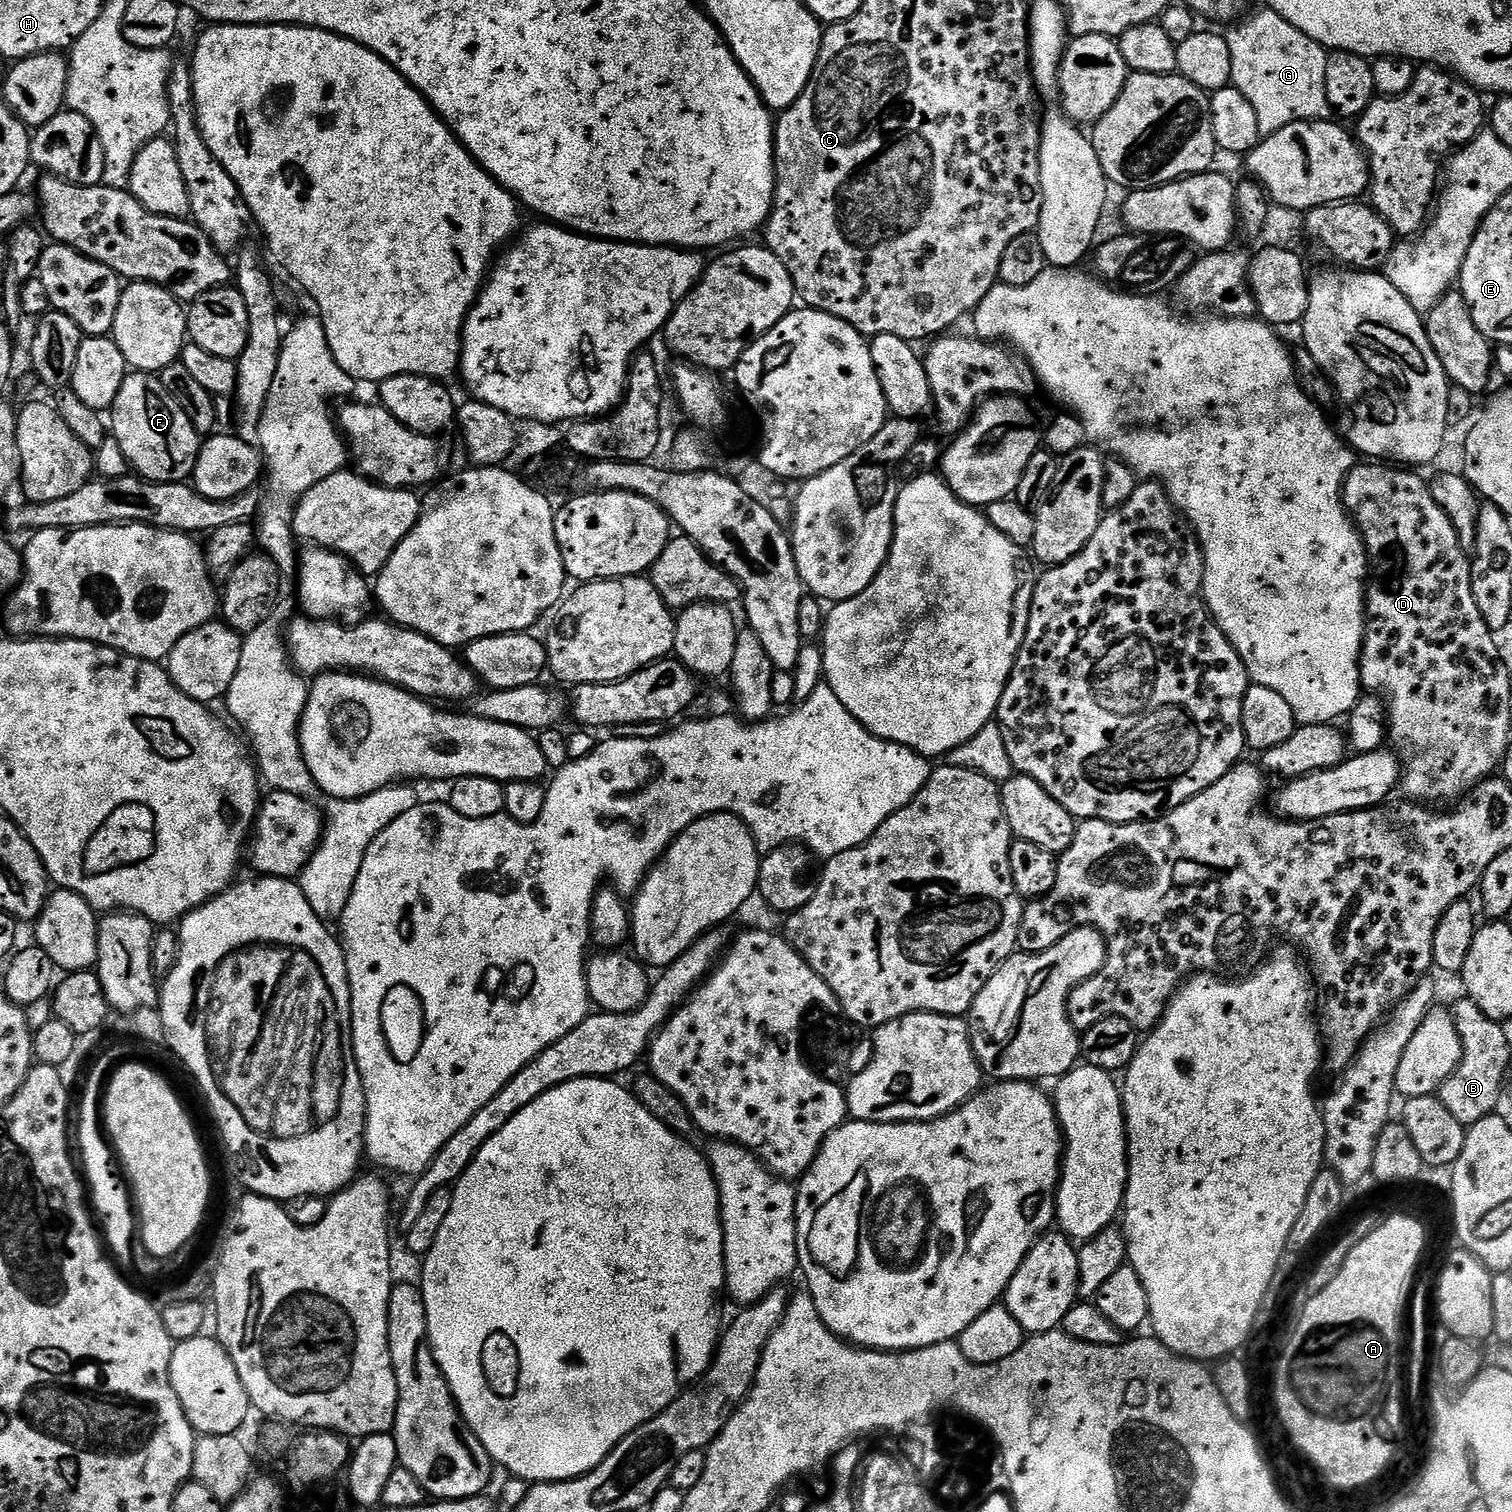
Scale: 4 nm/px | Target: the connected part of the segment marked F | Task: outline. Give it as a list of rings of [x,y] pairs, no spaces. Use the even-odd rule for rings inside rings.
[[[133,371],[124,379],[110,410],[110,432],[118,440],[129,469],[140,479],[151,484],[178,484],[191,477],[202,436],[190,426],[182,406],[166,394],[159,375]]]

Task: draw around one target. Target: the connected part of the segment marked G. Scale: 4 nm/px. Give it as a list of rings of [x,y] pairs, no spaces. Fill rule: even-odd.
[[[1259,11],[1229,27],[1232,29],[1227,29],[1226,35],[1230,46],[1231,87],[1246,94],[1246,102],[1254,106],[1261,137],[1294,122],[1329,119],[1333,115],[1326,98],[1329,53],[1277,12]]]

